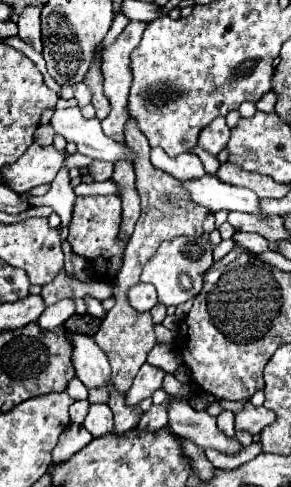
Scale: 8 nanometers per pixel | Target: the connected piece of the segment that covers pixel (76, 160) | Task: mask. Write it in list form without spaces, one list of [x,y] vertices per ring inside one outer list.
[[[76,152],[76,154],[68,156],[64,164],[66,164],[68,168],[72,168],[72,166],[76,166],[76,168],[88,168],[92,162],[94,162],[94,158],[90,158],[90,156],[82,156],[82,154]]]

